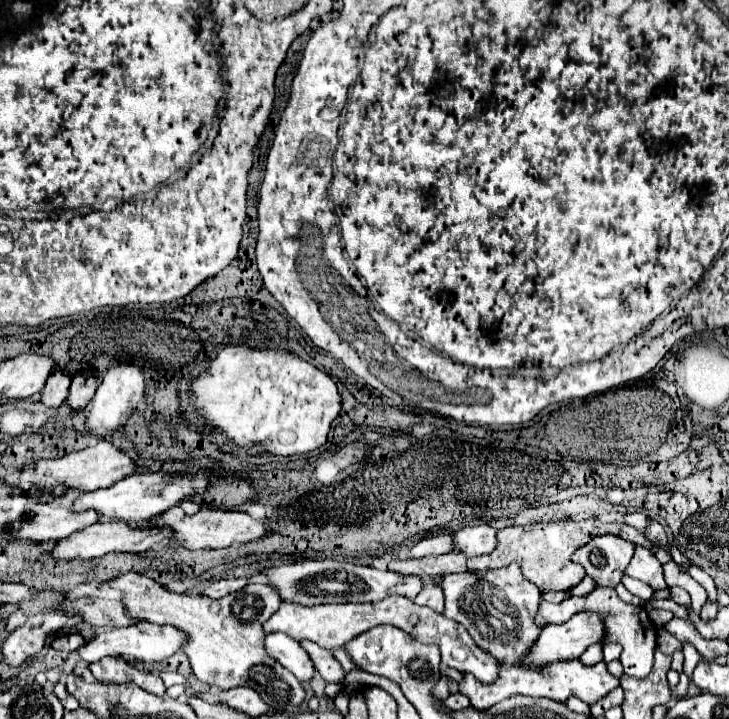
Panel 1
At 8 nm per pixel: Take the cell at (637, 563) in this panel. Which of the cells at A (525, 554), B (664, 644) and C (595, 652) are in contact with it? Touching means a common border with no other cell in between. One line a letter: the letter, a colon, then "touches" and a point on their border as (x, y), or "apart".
A: touches (645, 546)
B: apart
C: apart

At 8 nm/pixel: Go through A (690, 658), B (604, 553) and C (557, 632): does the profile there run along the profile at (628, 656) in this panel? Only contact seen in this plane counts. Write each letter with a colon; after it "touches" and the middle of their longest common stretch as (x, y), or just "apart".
A: apart
B: touches (605, 586)
C: touches (577, 613)

